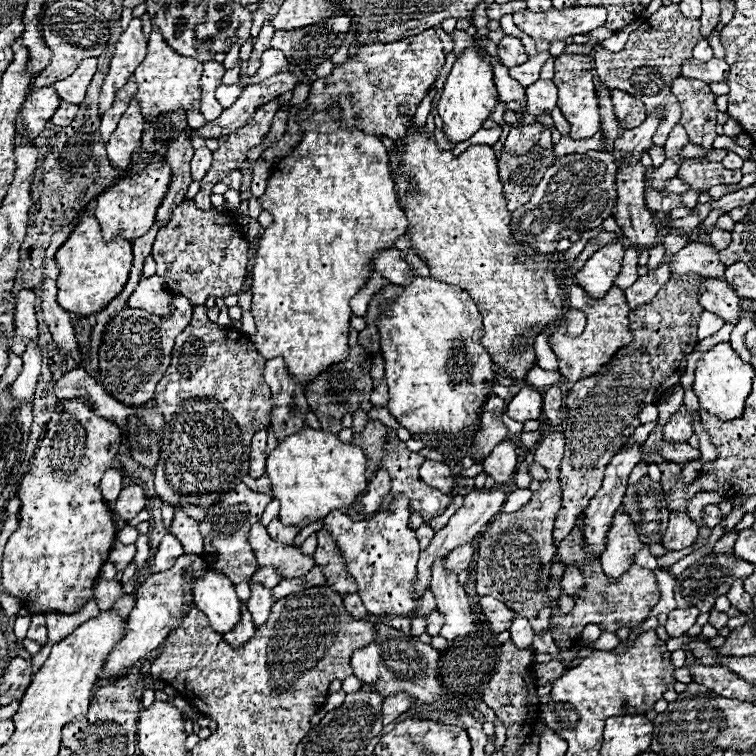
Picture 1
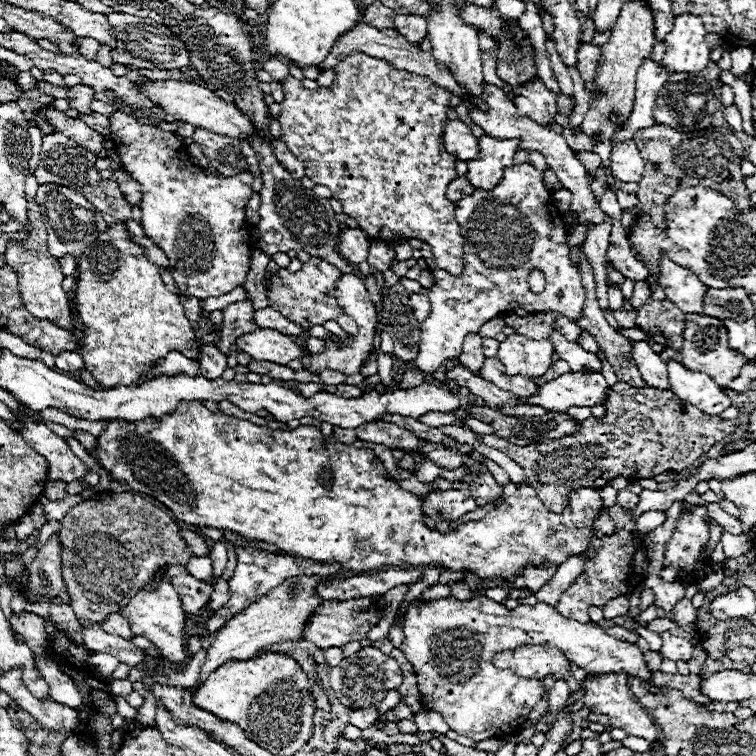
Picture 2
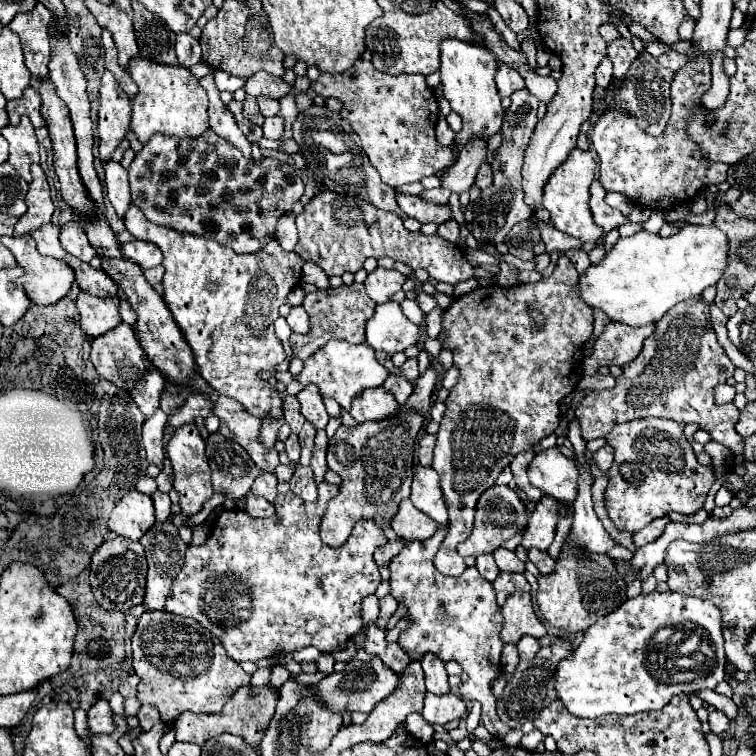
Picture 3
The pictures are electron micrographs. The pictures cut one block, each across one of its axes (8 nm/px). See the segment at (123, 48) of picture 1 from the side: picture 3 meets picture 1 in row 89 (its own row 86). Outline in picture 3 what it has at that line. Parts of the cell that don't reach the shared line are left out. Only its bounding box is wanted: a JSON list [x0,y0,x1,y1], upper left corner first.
[98,70,132,160]

